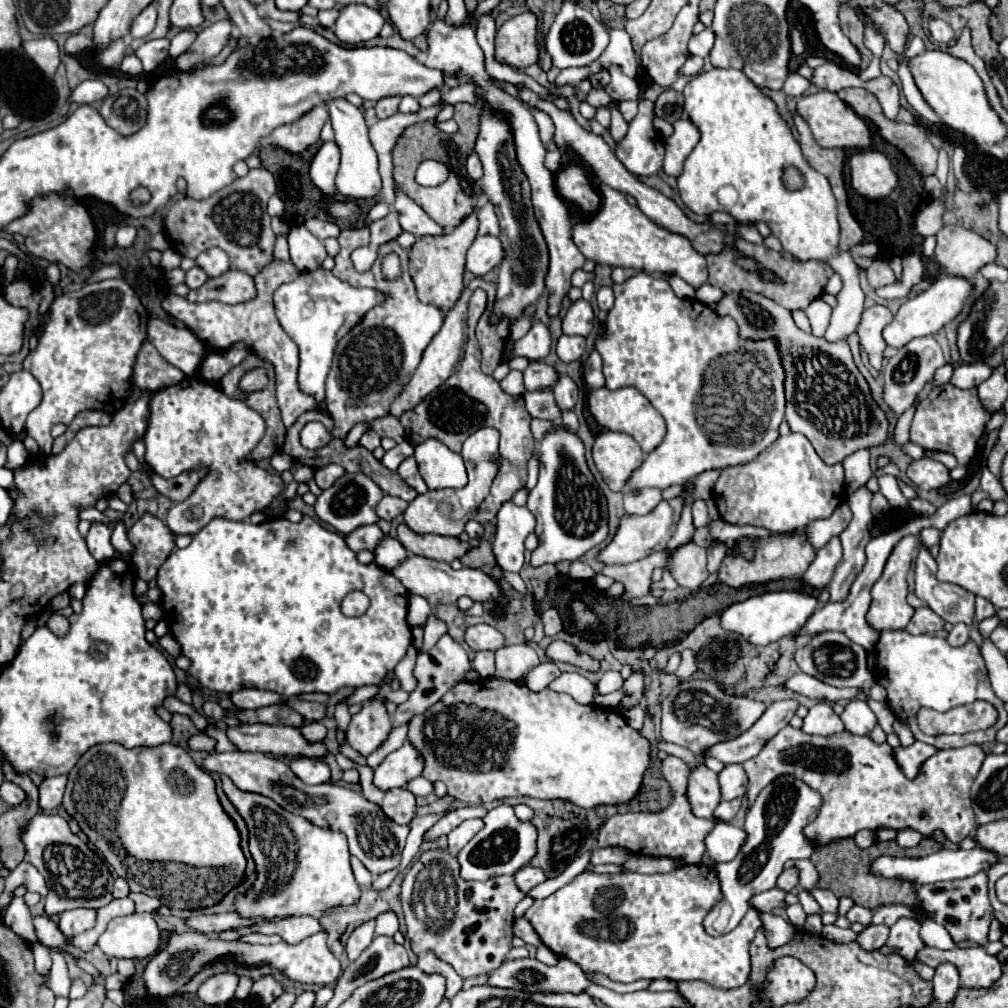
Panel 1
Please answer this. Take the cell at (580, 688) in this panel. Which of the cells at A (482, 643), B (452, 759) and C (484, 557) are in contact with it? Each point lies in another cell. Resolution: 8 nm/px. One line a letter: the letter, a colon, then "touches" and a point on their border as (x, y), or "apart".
A: apart
B: touches (570, 695)
C: apart

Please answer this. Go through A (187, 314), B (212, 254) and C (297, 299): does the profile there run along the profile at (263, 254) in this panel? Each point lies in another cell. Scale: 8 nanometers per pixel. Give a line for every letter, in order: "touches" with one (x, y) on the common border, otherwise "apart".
A: touches (263, 265)
B: touches (220, 249)
C: apart

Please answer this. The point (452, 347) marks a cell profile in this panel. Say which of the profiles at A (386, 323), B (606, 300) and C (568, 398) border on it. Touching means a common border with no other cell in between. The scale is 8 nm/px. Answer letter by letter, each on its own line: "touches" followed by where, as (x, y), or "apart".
A: touches (418, 364)
B: apart
C: apart

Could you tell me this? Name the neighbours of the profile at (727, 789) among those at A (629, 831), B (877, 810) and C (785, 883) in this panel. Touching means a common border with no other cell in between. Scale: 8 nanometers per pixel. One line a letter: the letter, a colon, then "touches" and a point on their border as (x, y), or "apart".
A: apart
B: touches (747, 777)
C: apart

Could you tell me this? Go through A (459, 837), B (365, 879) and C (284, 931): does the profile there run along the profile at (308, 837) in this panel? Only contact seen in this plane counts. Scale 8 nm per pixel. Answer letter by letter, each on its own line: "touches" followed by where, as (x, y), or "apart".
A: apart
B: touches (352, 872)
C: touches (295, 915)

